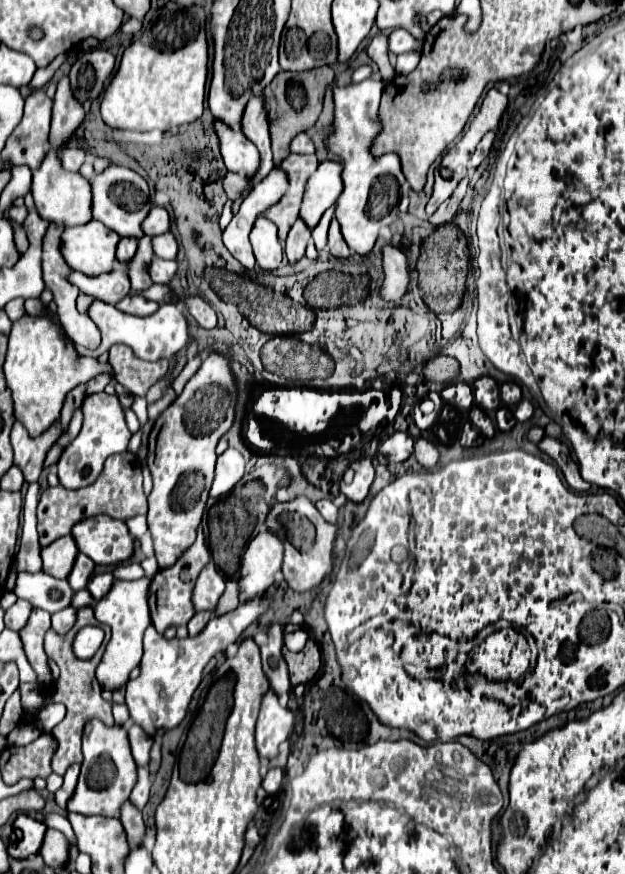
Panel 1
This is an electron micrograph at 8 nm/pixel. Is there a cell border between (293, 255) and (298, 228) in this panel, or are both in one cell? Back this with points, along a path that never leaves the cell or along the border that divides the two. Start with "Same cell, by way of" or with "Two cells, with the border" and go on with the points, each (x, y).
Same cell, by way of (292, 242)

